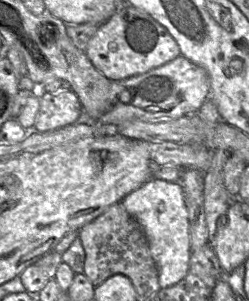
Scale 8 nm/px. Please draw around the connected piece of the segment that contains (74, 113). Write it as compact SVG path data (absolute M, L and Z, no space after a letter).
M72 90L57 93L40 91L40 107L33 130L39 133L54 131L81 121L83 109Z

